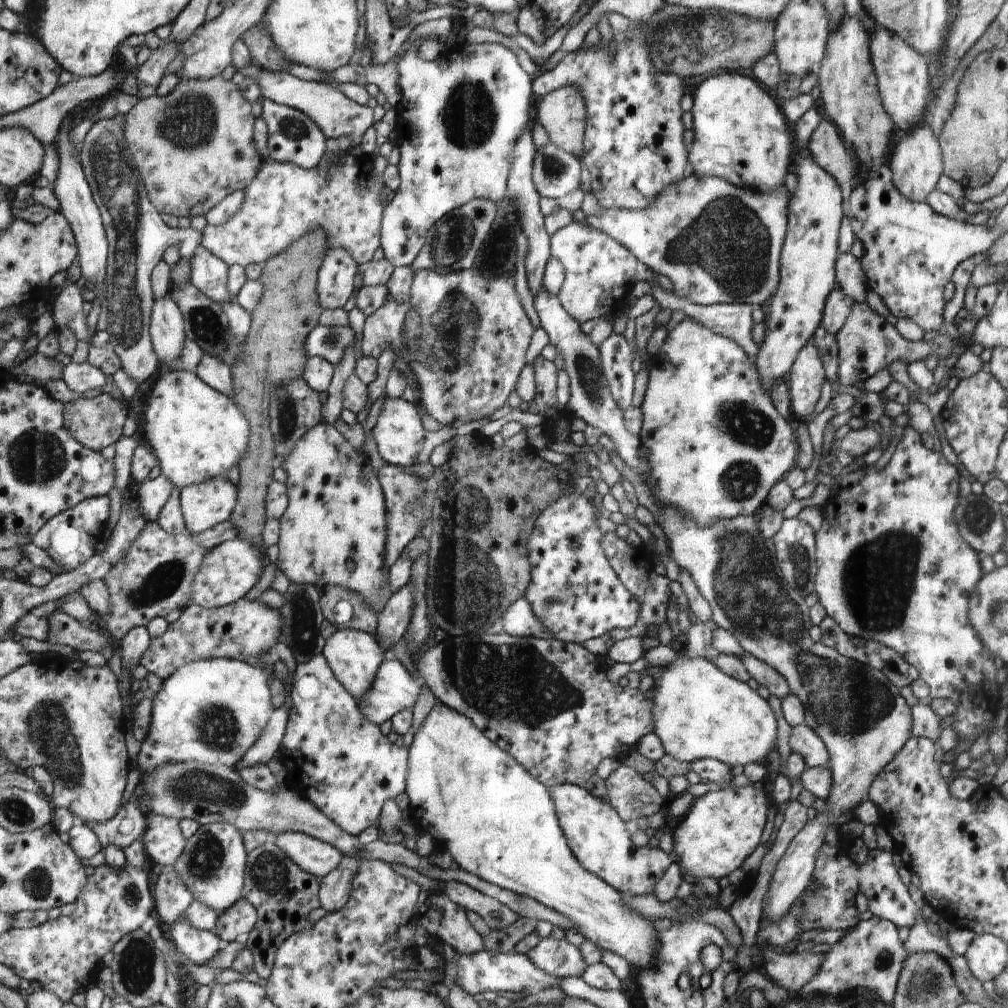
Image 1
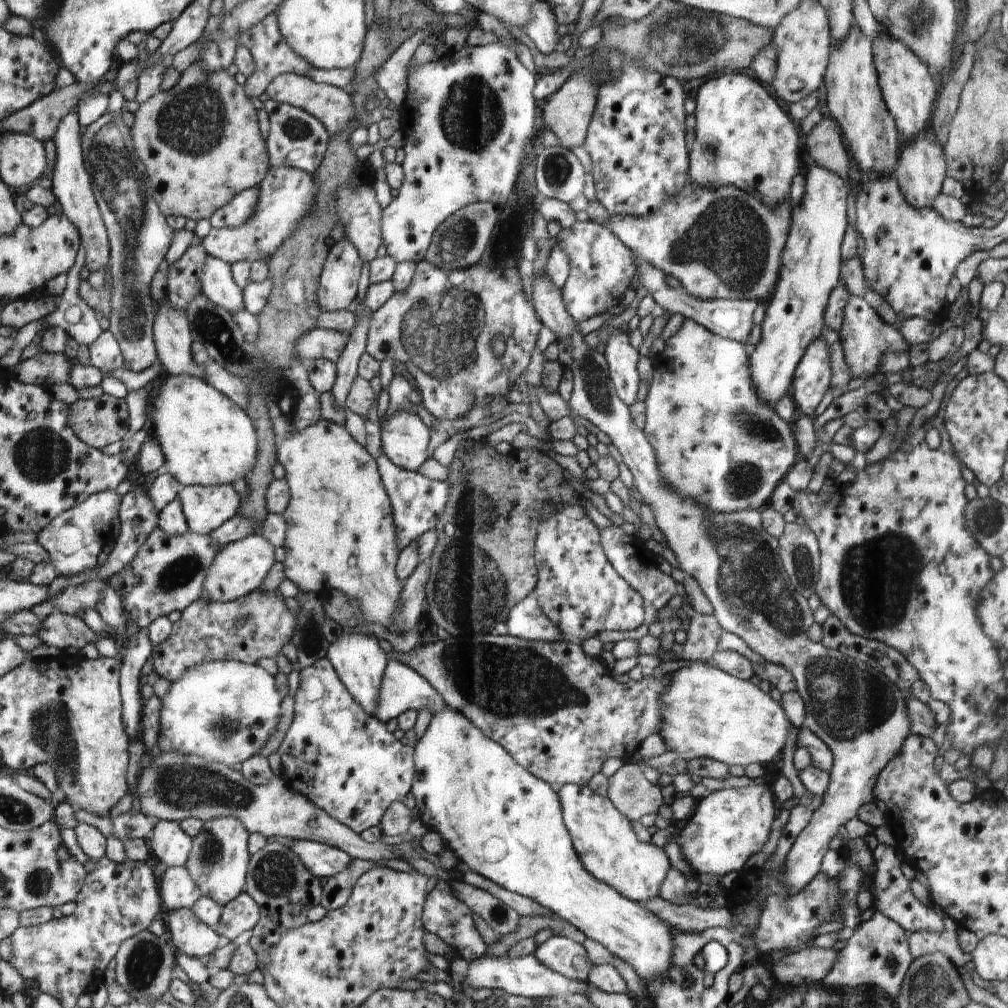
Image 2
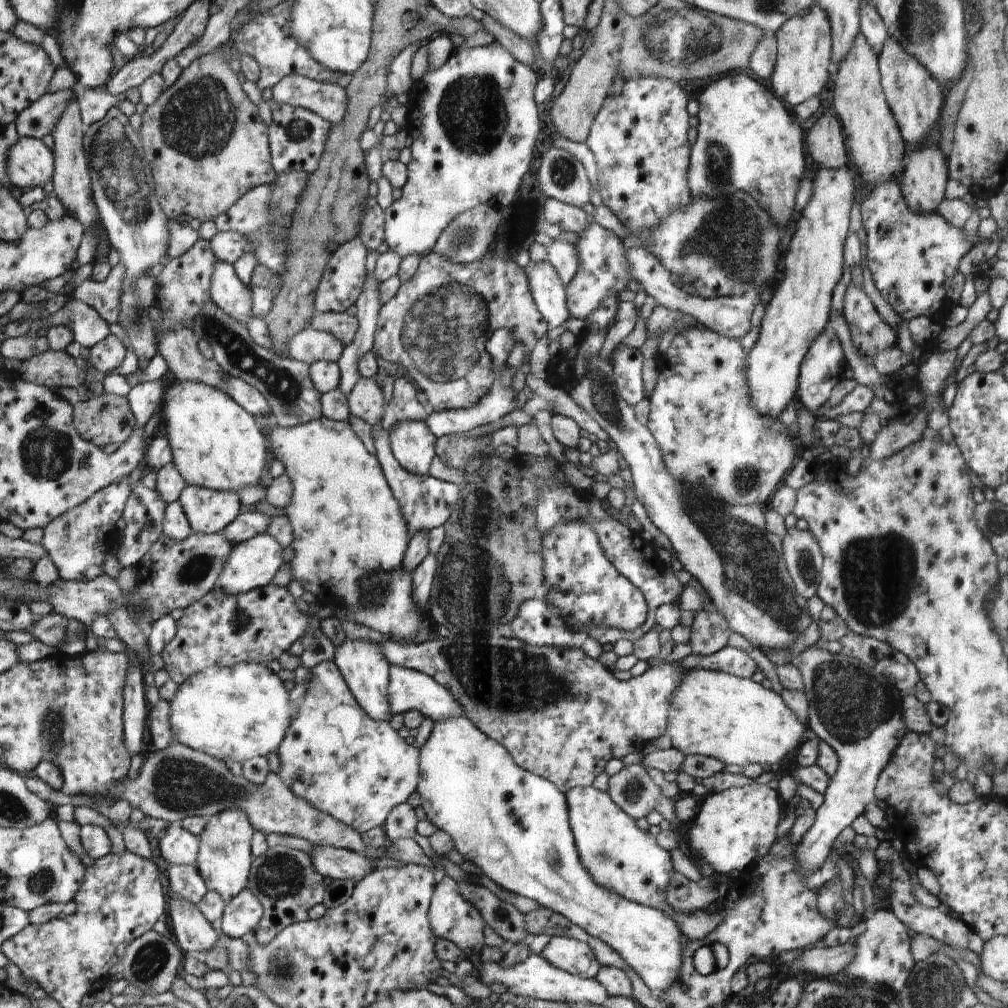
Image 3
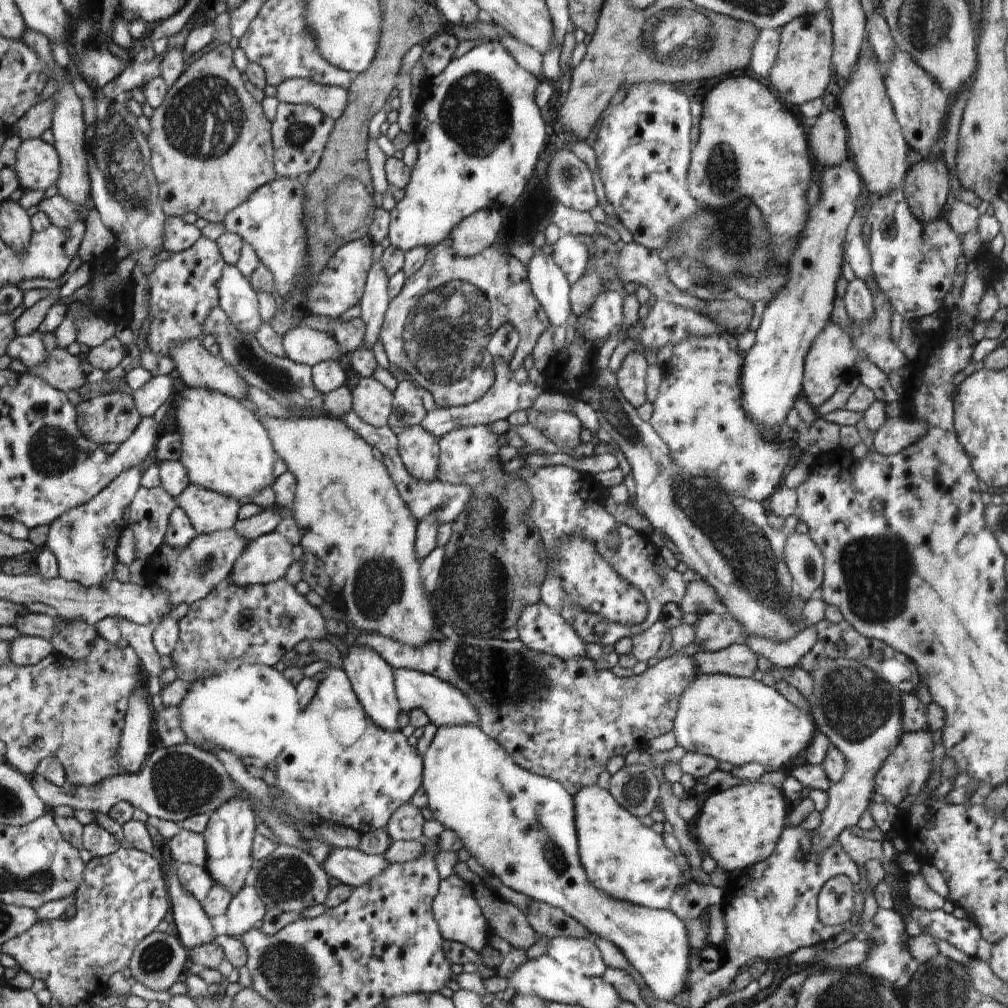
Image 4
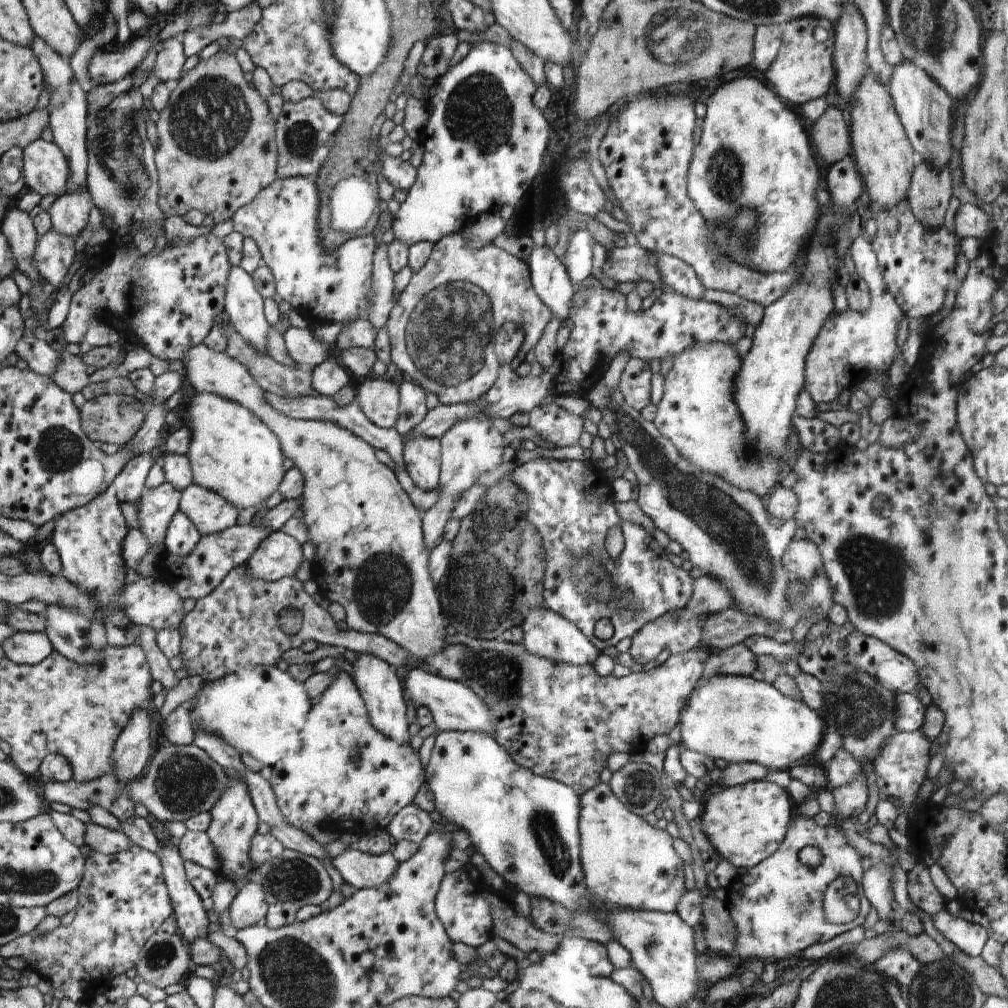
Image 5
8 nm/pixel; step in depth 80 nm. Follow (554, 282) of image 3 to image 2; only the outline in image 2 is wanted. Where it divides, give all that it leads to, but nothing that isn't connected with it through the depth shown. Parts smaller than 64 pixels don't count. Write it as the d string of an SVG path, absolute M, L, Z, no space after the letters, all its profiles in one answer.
M547 273L542 274L542 276L538 276L538 274L533 274L531 279L532 283L532 298L534 307L537 308L537 316L538 319L541 320L542 324L546 328L549 328L556 334L557 342L564 340L568 340L570 342L570 346L573 346L574 350L572 350L572 365L569 366L569 370L574 375L574 390L572 392L572 398L568 400L568 406L570 406L572 412L585 418L588 422L592 422L598 430L604 432L610 437L610 442L614 445L620 456L622 456L622 460L624 464L630 469L632 476L634 477L634 487L641 494L642 503L650 506L652 510L652 514L654 516L656 525L662 531L662 534L666 537L665 543L676 555L676 560L678 560L679 569L681 569L684 573L687 573L689 576L692 576L698 582L698 586L700 586L700 590L704 592L706 598L713 607L713 616L720 622L720 626L726 632L731 632L739 636L746 644L750 650L756 652L756 654L760 654L766 662L771 664L778 664L779 666L784 666L788 672L792 672L792 676L794 676L795 690L802 696L802 700L804 700L804 705L806 708L806 718L804 720L803 727L807 730L810 730L817 738L820 738L830 748L832 755L834 756L834 764L832 766L832 770L830 770L829 774L829 784L826 793L824 794L822 804L820 804L818 810L813 812L812 819L810 820L810 824L800 832L800 836L796 838L796 842L794 842L794 846L792 846L790 852L786 856L786 860L783 862L784 864L784 882L786 882L786 886L788 886L788 894L790 896L795 896L813 879L814 876L818 875L818 872L821 872L822 868L822 860L824 860L824 856L826 856L829 850L829 844L834 836L838 833L840 826L844 826L848 820L853 819L857 816L858 810L860 810L864 805L868 804L868 802L872 802L874 800L874 788L877 782L877 777L880 775L880 772L886 767L886 764L890 763L890 760L900 752L902 749L902 744L906 741L906 738L910 734L910 720L908 719L907 708L906 708L906 698L903 694L892 685L892 683L886 678L886 674L881 674L878 672L878 669L874 669L873 667L869 667L868 664L864 661L853 660L851 657L846 657L844 654L841 654L838 650L830 650L821 643L811 642L807 638L808 628L814 624L814 612L810 610L810 605L808 605L808 599L804 598L801 594L792 593L792 590L789 588L789 580L786 572L783 570L782 562L780 561L779 556L779 543L774 536L769 536L768 532L764 530L762 527L762 518L761 518L761 510L740 510L739 512L728 512L728 513L720 513L720 512L712 512L712 510L708 510L706 506L703 506L698 502L698 500L694 500L694 498L685 498L680 496L676 490L672 490L672 486L669 486L666 483L666 480L662 478L662 474L660 474L660 468L658 468L658 458L656 458L656 452L654 452L654 448L652 444L650 444L650 440L646 438L646 434L644 434L643 430L640 430L633 422L632 416L630 414L630 409L620 398L618 398L618 394L615 394L614 384L612 384L610 379L610 370L608 370L608 362L606 362L606 358L604 358L604 354L602 352L597 352L596 350L590 350L587 347L584 347L584 338L583 336L575 330L575 321L572 318L572 313L568 311L567 303L565 299L562 297L562 290L560 288L556 288L554 284L552 284L552 280L550 280L550 276Z

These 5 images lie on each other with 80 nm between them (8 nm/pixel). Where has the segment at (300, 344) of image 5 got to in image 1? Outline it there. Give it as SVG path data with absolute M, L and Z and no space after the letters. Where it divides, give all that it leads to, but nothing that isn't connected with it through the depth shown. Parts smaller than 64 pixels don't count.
M318 326L306 338L305 351L308 357L324 358L332 366L342 359L344 350L356 341L354 330L344 327Z

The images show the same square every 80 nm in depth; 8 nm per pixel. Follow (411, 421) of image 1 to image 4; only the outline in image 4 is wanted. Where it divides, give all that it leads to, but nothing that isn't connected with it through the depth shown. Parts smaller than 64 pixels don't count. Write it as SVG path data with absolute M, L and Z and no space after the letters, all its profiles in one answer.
M416 425L397 436L398 453L406 471L416 480L434 482L438 460L441 460L434 435Z

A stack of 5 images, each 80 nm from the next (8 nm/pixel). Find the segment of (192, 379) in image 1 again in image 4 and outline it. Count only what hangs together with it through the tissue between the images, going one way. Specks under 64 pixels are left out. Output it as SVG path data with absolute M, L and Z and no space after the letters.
M188 387L173 396L173 410L176 421L177 433L181 439L179 460L186 468L186 474L192 485L218 492L226 498L234 498L244 505L261 490L272 486L277 478L274 475L274 465L277 457L276 448L268 430L244 404L229 395L206 388Z

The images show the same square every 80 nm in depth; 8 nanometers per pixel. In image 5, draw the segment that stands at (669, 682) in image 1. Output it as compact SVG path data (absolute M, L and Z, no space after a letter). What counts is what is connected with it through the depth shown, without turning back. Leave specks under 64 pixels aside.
M716 675L709 678L708 682L703 685L698 684L690 693L690 696L687 698L686 709L684 709L682 713L679 719L681 732L680 742L682 742L686 749L708 755L713 760L720 758L720 760L726 760L728 763L760 763L767 769L771 768L772 770L788 771L792 761L800 760L800 758L810 756L810 754L814 755L818 745L822 742L822 737L825 732L830 730L823 718L802 700L797 701L796 699L784 696L773 684L768 684L766 681L757 681L751 676Z

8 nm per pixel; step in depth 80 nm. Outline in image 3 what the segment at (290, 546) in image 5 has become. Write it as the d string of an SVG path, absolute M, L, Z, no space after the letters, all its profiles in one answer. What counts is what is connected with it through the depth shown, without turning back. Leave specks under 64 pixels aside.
M267 533L233 545L233 548L234 554L230 554L230 562L226 562L226 566L222 568L222 578L218 578L218 586L214 586L214 589L224 590L226 594L245 594L250 590L263 588L282 564L284 548L276 542L274 536Z

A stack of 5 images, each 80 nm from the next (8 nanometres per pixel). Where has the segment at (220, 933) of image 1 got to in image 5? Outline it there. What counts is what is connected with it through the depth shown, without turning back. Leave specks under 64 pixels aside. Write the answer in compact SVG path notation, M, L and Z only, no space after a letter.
M248 881L239 888L228 910L234 928L243 929L264 920L268 910L262 887Z

